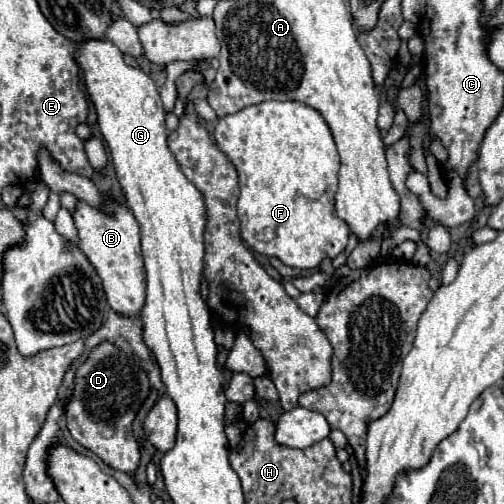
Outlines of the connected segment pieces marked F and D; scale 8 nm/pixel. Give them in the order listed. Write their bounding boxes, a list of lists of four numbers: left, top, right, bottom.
[[214,101,350,269],[64,341,150,473]]

